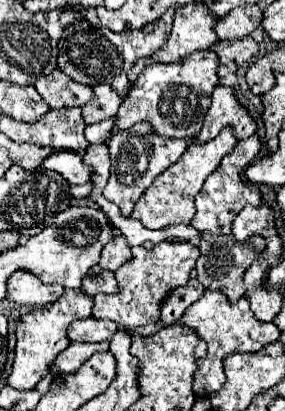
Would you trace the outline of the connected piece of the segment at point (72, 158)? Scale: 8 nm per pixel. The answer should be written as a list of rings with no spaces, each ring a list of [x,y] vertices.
[[[56,150],[50,156],[46,156],[40,164],[46,170],[60,172],[68,182],[74,184],[88,184],[92,180],[92,166],[88,166],[82,160],[82,154],[72,150]]]

